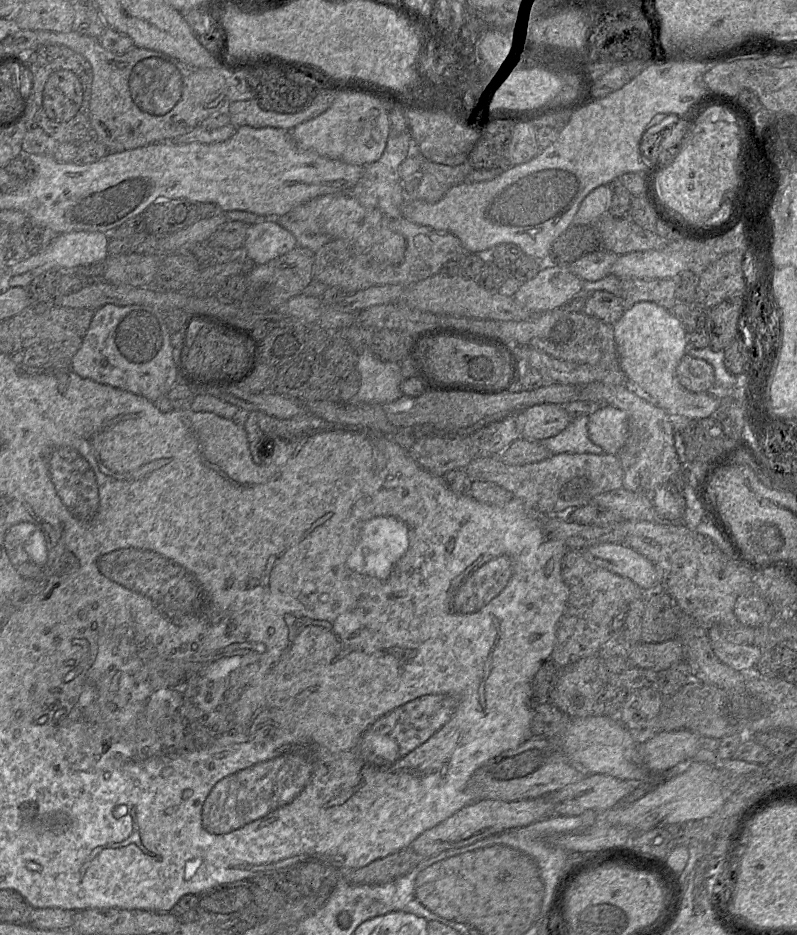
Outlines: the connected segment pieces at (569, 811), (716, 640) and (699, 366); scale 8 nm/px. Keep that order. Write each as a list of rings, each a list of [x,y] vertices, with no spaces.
[[[588,774],[545,797],[553,801],[555,815],[577,816],[587,809],[606,812],[635,788],[635,782],[607,774]]]
[[[711,626],[706,629],[712,649],[721,662],[737,671],[754,670],[763,649],[755,645],[729,642],[718,626]]]
[[[686,353],[676,367],[676,378],[688,391],[694,393],[712,391],[714,386],[714,369],[703,359]]]

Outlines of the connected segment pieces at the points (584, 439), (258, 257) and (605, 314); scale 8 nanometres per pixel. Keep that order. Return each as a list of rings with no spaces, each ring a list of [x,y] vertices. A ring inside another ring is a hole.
[[[588,416],[573,418],[568,426],[557,435],[539,441],[552,455],[602,454],[603,449],[594,444],[588,436]]]
[[[264,221],[249,225],[241,256],[257,264],[264,264],[297,247],[291,232],[277,221]]]
[[[598,290],[589,294],[583,312],[614,325],[623,316],[624,305],[622,300],[612,293]]]

